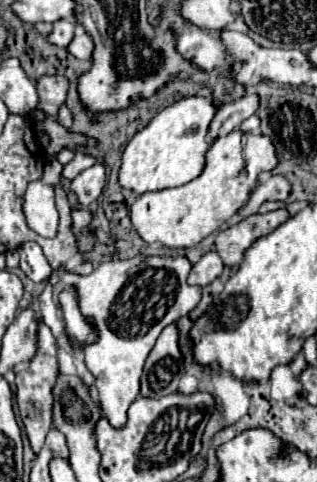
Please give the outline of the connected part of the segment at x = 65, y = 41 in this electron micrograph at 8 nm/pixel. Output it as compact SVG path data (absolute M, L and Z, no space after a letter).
M60 19L54 23L52 33L48 35L48 41L58 45L58 47L68 47L74 37L74 21L70 19Z

